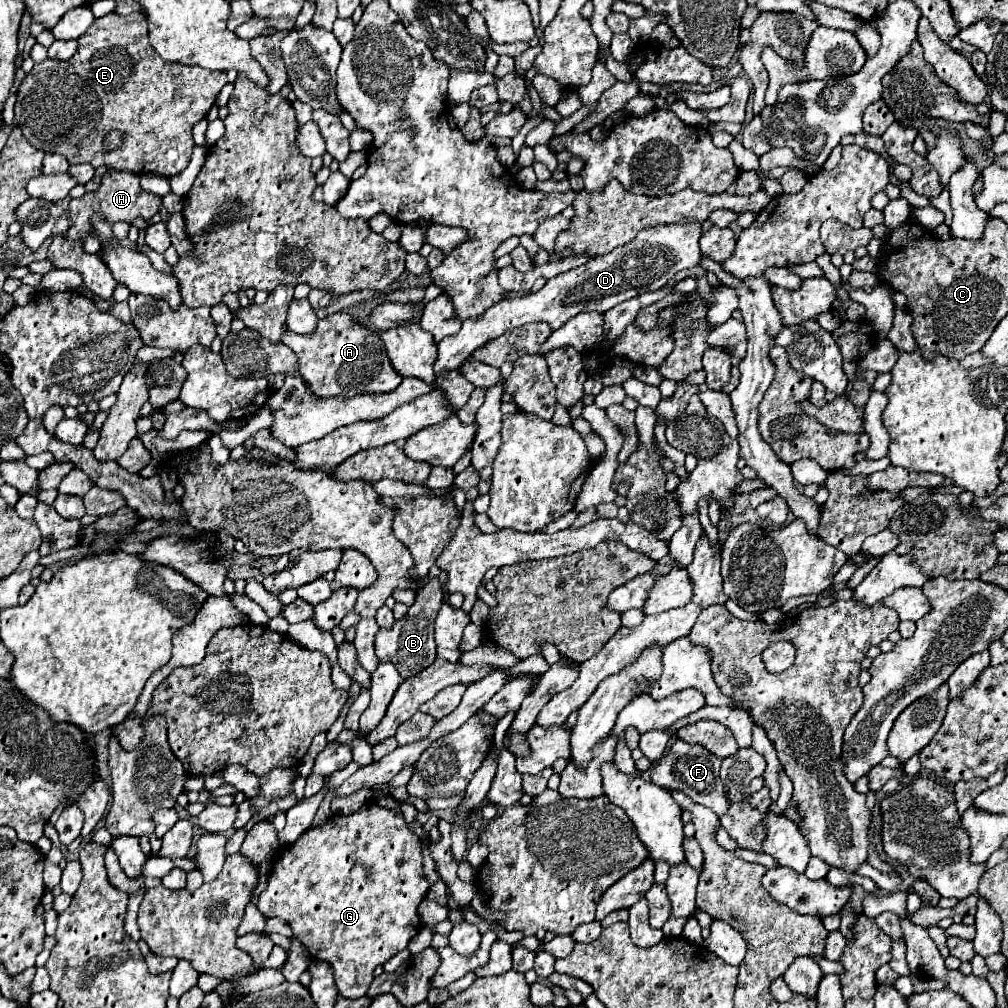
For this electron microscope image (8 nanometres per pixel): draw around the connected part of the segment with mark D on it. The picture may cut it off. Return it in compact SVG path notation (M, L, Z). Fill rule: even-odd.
M668 223L668 225L654 225L640 231L630 243L616 247L614 251L594 257L590 263L562 273L530 295L516 297L512 301L500 301L496 307L488 309L484 319L468 319L462 323L462 329L438 343L438 361L436 373L448 373L460 367L460 359L470 357L478 347L482 347L488 339L496 339L506 331L522 327L526 323L548 323L552 329L562 327L570 317L582 311L598 311L606 313L608 309L616 307L618 303L632 299L646 291L662 289L678 271L696 267L702 259L698 239L702 235L702 223Z

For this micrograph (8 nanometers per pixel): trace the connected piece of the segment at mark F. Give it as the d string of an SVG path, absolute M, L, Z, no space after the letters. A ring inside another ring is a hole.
M676 739L676 743L670 747L666 757L660 757L658 761L652 761L652 781L660 787L672 789L672 791L682 791L688 797L692 797L696 803L710 807L716 815L722 815L728 809L728 801L724 795L724 783L720 779L720 765L722 759L712 755L700 745L690 745L684 743L682 739Z

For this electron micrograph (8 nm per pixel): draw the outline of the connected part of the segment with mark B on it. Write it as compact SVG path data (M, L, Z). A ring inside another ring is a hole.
M434 565L430 569L428 583L416 593L414 605L408 609L408 613L394 623L392 629L380 629L376 633L376 655L380 661L392 661L392 665L400 671L402 677L418 675L422 669L426 669L436 659L436 643L434 643L434 619L444 603L444 595L440 591L438 581L440 569Z

